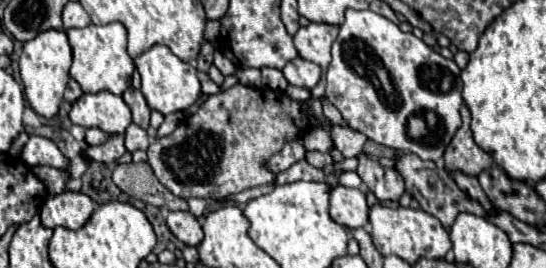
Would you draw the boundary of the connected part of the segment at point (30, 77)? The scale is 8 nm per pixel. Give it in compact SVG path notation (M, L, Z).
M45 31L23 45L23 53L19 59L21 81L27 103L37 115L47 119L57 115L63 101L65 85L69 81L69 67L71 67L71 45L65 31Z

